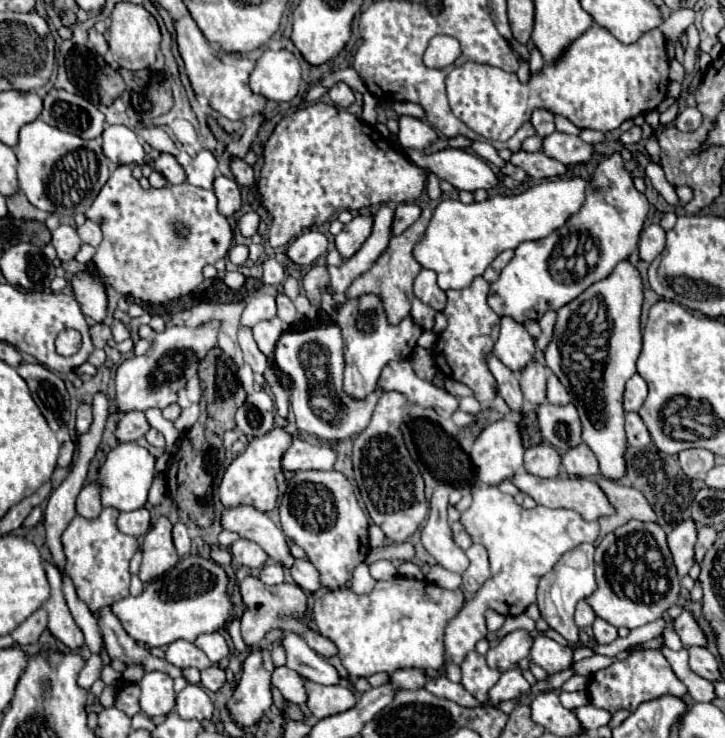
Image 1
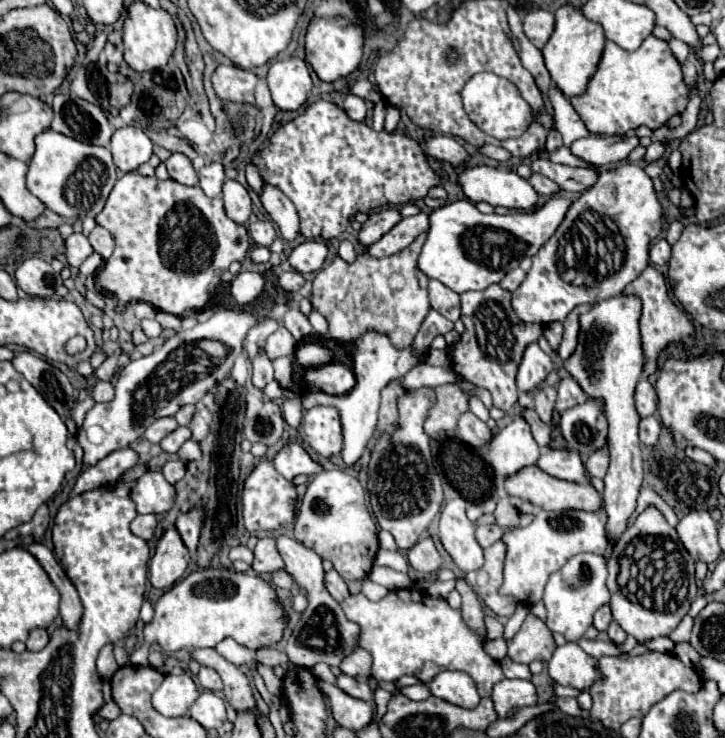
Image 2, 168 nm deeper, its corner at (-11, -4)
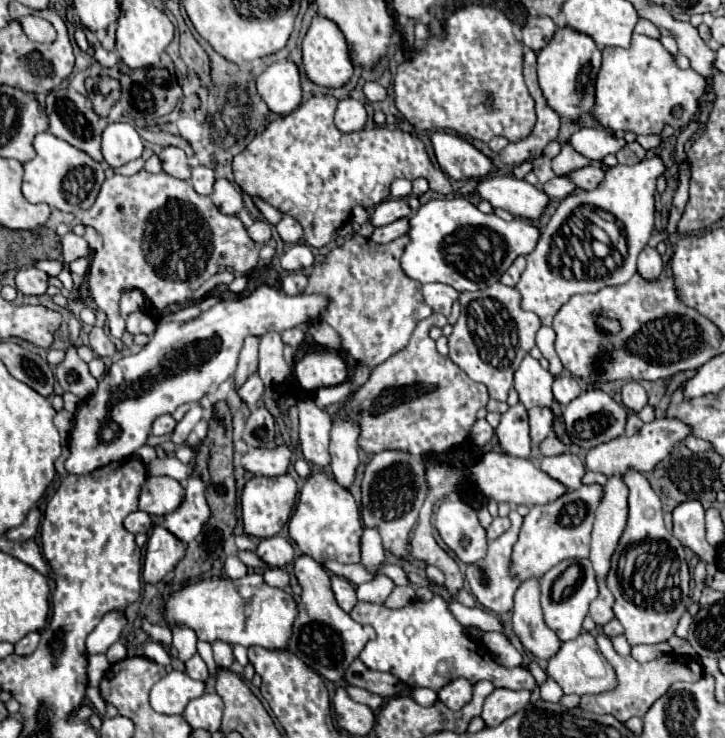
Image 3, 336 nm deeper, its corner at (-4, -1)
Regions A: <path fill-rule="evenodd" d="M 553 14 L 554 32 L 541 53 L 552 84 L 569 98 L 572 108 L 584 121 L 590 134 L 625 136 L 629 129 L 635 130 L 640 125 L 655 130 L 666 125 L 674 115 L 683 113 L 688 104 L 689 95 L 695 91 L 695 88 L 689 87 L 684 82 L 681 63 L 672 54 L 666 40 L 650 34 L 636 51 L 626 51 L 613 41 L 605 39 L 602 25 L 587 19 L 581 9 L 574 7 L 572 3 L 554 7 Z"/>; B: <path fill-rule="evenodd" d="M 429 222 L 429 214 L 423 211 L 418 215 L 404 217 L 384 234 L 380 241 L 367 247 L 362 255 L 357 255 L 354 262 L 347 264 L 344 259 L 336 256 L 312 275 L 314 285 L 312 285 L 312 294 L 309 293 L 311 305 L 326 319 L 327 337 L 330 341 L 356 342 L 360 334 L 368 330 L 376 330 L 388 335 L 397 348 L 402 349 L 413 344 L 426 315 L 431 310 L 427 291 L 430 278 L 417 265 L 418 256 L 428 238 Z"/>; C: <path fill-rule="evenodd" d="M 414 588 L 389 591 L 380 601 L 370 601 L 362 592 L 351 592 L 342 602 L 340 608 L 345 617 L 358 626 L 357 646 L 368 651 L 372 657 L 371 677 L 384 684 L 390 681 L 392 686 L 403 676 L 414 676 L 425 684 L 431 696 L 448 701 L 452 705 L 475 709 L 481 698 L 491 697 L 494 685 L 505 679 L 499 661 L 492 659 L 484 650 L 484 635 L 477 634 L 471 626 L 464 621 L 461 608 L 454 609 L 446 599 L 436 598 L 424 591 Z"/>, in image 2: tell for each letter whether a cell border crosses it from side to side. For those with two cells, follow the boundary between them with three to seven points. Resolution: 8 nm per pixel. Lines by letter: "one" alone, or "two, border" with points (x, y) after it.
A: two, border (607, 40), (583, 91), (569, 98)
B: two, border (426, 232), (423, 231), (411, 243), (394, 254), (376, 258), (364, 253)
C: two, border (424, 683), (442, 670), (459, 670), (465, 672), (475, 682), (475, 687), (481, 697)

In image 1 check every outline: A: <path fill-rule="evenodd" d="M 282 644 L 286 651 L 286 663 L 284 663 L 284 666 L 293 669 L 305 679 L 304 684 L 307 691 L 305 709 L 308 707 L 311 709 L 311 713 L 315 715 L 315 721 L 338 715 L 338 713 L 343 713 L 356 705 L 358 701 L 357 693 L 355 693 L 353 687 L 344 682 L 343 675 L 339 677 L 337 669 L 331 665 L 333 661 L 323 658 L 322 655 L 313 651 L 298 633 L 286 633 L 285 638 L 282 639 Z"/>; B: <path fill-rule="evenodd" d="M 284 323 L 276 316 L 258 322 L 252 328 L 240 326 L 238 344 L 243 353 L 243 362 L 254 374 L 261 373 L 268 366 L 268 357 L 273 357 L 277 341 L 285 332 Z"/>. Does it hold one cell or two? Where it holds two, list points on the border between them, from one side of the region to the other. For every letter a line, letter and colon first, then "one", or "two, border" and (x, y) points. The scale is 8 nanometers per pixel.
A: two, border (305, 679), (309, 678), (315, 682), (327, 685), (343, 682)
B: two, border (252, 328), (251, 332), (256, 345), (267, 358)

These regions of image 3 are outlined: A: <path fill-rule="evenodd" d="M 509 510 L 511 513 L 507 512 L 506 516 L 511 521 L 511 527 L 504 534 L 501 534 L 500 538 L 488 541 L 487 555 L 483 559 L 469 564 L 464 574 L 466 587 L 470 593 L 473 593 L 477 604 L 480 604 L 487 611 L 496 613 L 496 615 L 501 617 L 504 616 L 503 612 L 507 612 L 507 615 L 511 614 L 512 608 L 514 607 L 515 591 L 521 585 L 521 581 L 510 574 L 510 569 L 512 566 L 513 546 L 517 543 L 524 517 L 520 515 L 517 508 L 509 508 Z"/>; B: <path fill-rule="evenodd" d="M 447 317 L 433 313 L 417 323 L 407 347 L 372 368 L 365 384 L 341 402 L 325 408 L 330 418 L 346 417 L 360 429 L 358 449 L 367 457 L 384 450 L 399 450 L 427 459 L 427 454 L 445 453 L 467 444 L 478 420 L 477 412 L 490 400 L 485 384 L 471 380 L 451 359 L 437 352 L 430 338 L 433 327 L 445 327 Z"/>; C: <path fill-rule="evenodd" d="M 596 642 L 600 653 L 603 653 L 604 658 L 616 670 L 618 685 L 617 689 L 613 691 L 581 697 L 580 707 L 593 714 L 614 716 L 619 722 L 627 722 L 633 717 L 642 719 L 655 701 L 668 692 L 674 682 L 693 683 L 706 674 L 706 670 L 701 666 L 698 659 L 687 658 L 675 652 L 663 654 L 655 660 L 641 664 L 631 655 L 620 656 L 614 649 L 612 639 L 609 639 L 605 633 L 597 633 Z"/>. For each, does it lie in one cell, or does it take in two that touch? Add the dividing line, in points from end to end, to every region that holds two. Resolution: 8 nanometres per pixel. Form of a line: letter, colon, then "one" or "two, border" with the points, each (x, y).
A: one
B: one
C: one

